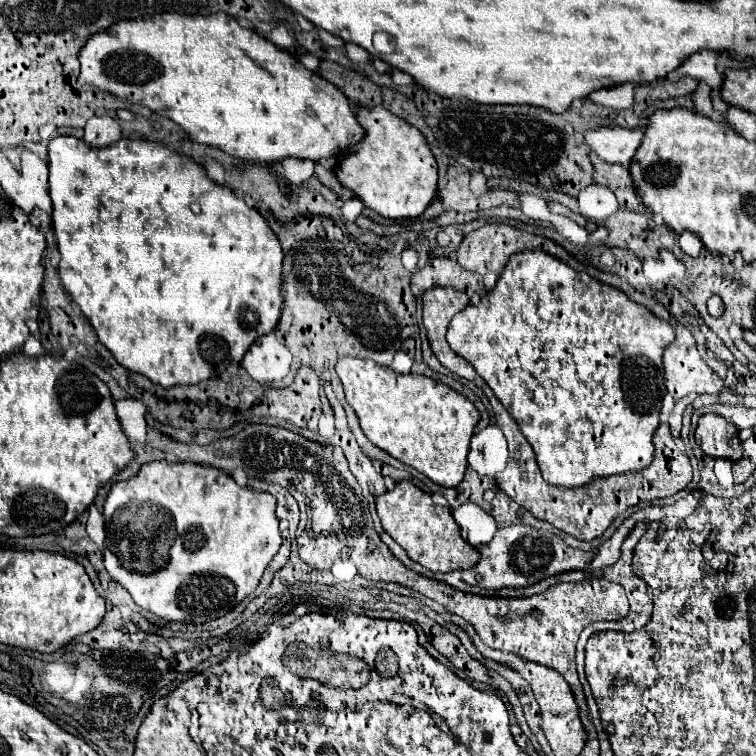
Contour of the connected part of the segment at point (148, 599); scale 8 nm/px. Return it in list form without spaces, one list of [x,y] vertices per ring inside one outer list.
[[[164,460],[150,462],[150,464],[144,464],[134,478],[124,480],[124,482],[116,482],[104,502],[104,518],[106,518],[104,566],[106,566],[108,574],[130,592],[130,596],[134,598],[134,602],[140,608],[154,612],[162,620],[166,620],[166,622],[194,622],[194,624],[210,622],[210,620],[216,620],[216,618],[228,614],[238,602],[242,602],[258,586],[258,580],[262,578],[266,566],[270,564],[270,560],[274,558],[274,554],[282,546],[282,536],[278,530],[278,518],[276,518],[274,510],[276,510],[276,498],[272,494],[242,488],[232,480],[232,476],[224,474],[218,468],[200,466],[200,464],[168,464]]]

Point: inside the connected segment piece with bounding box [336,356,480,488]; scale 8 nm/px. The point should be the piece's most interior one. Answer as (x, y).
(427, 425)

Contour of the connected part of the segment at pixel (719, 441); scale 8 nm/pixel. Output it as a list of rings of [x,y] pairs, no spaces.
[[[704,414],[696,426],[696,444],[710,458],[724,458],[738,462],[742,458],[742,444],[738,430],[728,420],[714,414]]]

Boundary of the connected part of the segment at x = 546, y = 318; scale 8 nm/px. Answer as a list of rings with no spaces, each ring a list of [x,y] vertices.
[[[526,250],[526,252],[510,256],[504,272],[496,280],[496,286],[490,292],[486,292],[486,296],[482,296],[478,304],[468,304],[462,312],[458,312],[452,318],[446,332],[446,340],[458,356],[462,356],[464,360],[472,364],[472,368],[494,390],[496,398],[502,402],[508,414],[516,420],[520,432],[530,442],[536,454],[540,472],[548,484],[576,488],[576,486],[588,484],[592,478],[622,474],[630,470],[644,470],[650,464],[654,454],[652,434],[660,424],[658,414],[660,414],[662,398],[666,394],[664,372],[662,372],[662,352],[674,340],[674,330],[670,324],[656,318],[648,308],[634,304],[624,292],[618,292],[618,288],[610,288],[608,284],[590,277],[585,272],[574,272],[568,264],[546,254],[544,250]]]

